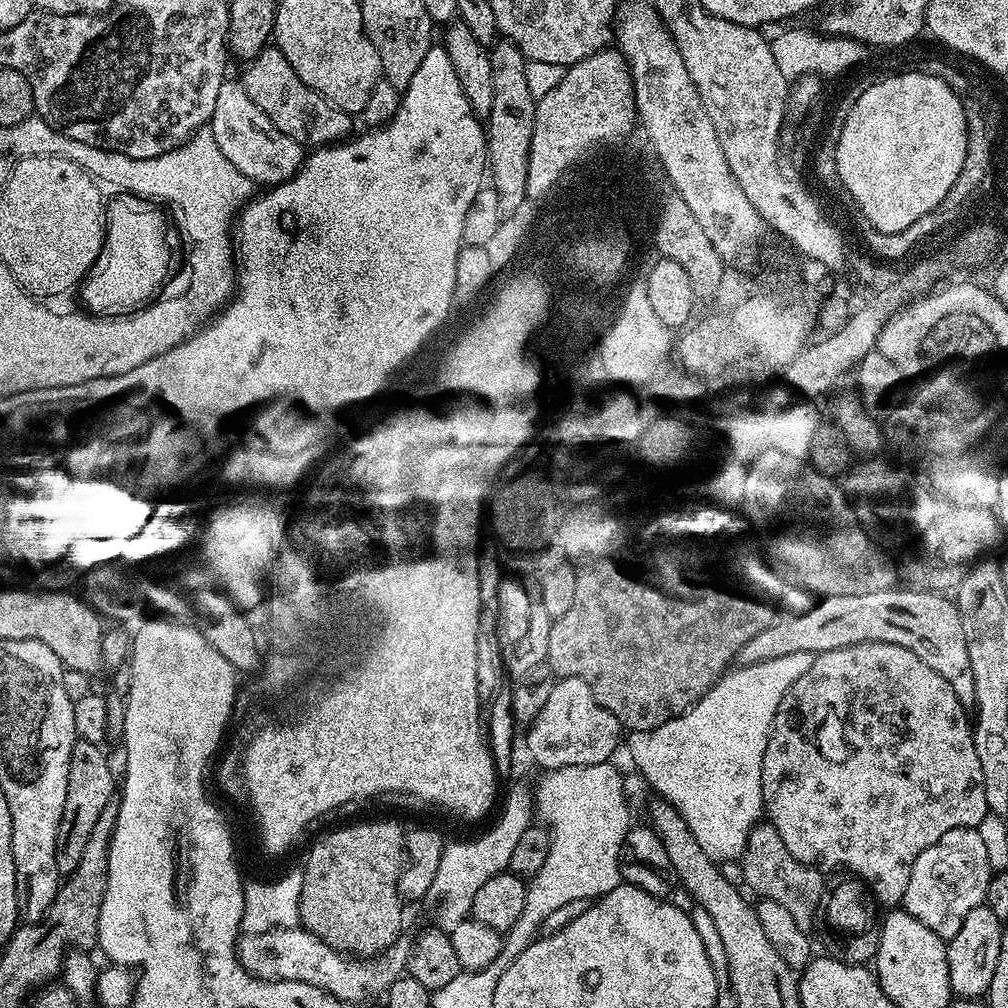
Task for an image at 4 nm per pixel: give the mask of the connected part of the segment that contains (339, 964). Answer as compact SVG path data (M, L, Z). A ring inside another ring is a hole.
M302 926L293 928L276 927L266 933L241 935L238 940L238 959L240 964L252 976L259 980L297 980L306 982L310 986L318 986L322 991L344 1001L345 1005L360 1004L363 1000L372 1000L375 996L383 997L390 985L405 975L408 967L408 957L412 955L413 941L407 938L395 940L384 952L375 953L367 959L357 958L352 954L345 954L338 948L331 948L325 940L320 940L312 932L307 932Z

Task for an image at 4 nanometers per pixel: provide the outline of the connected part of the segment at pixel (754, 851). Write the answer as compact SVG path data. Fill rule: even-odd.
M767 822L757 824L756 829L750 834L742 863L745 870L745 885L748 888L752 887L757 892L757 897L786 906L786 910L790 910L794 922L798 922L800 928L811 929L811 924L816 920L816 907L819 904L821 907L826 896L825 873L798 862L798 858L794 858L794 854L786 850L778 830Z

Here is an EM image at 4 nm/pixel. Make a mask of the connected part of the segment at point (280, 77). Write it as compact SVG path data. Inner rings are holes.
M264 48L254 59L247 61L245 68L248 69L242 75L242 83L246 94L265 112L278 130L303 146L335 144L343 141L353 131L353 117L310 90L310 86L306 86L306 82L302 82L298 74L294 74L294 66L286 62L279 48Z

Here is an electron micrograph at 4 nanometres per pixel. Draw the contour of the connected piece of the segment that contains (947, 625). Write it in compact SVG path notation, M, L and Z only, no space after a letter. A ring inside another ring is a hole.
M897 586L877 590L875 594L838 594L817 599L815 606L806 610L806 614L777 619L770 626L766 626L762 634L750 638L750 642L742 646L738 660L741 665L757 664L770 662L770 658L782 658L785 654L815 654L826 650L842 650L846 646L858 646L862 642L890 642L894 646L910 650L910 654L918 654L918 658L922 658L922 662L926 662L930 670L942 674L942 678L950 682L950 690L958 694L958 702L966 706L975 705L974 670L970 670L970 654L966 654L966 633L962 630L960 612L947 595L923 588Z

